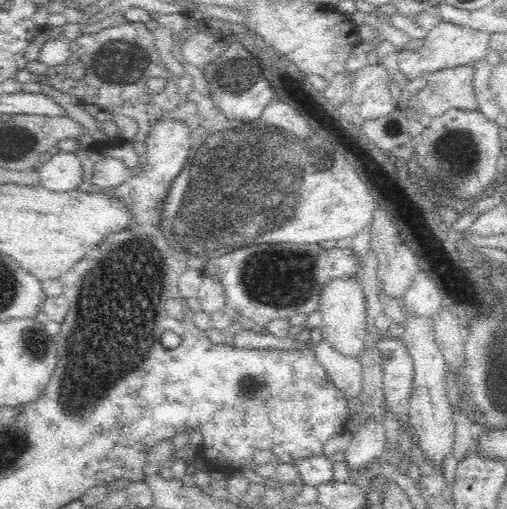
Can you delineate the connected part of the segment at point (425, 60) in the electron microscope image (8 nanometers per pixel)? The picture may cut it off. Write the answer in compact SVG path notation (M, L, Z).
M440 22L423 39L423 44L418 50L401 50L398 52L398 67L407 80L414 80L426 72L432 70L442 70L442 68L454 68L454 66L464 66L470 62L478 62L486 58L488 44L490 44L491 34L468 26L459 26L450 22Z

